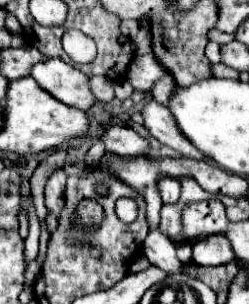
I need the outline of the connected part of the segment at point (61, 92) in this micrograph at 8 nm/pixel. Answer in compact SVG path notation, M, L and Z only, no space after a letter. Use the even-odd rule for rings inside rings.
M47 59L45 63L37 63L31 69L31 77L57 101L69 107L89 111L97 103L89 87L89 77L61 59Z

